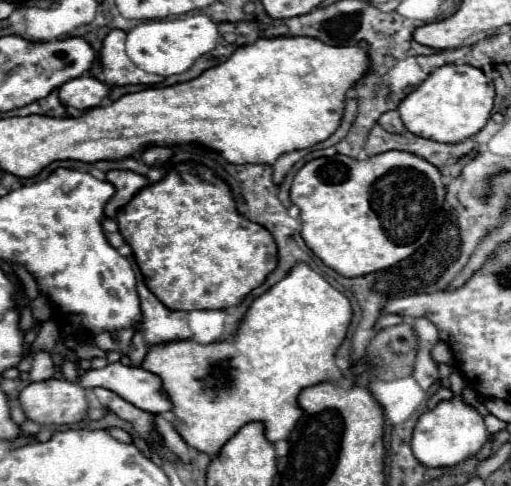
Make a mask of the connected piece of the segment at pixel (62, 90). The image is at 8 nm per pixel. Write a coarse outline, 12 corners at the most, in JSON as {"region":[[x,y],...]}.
{"region":[[83,75],[59,87],[63,105],[93,109],[105,103],[103,81]]}

